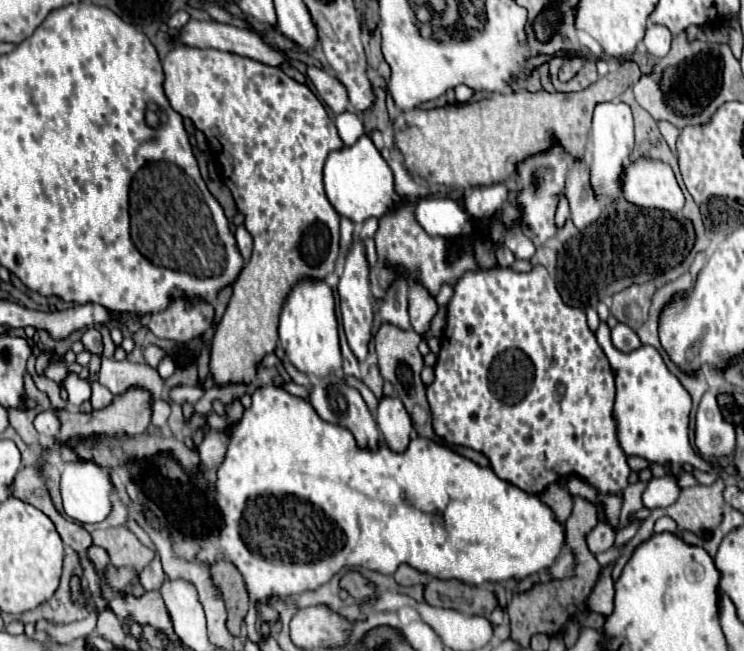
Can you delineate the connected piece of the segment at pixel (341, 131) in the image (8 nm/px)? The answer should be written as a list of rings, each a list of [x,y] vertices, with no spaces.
[[[346,111],[346,113],[340,113],[336,117],[336,127],[338,127],[338,135],[340,139],[344,141],[346,147],[354,145],[358,141],[358,137],[364,135],[364,125],[362,125],[362,119],[352,113],[352,111]]]

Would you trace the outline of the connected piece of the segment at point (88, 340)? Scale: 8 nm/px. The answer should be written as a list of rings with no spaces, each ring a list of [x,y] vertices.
[[[90,327],[90,329],[84,333],[82,343],[84,343],[84,349],[86,349],[86,351],[90,351],[92,355],[102,357],[102,339],[100,339],[100,333],[98,333],[94,327]]]

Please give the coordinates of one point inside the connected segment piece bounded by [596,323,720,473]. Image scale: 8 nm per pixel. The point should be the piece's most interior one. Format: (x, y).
(652, 408)

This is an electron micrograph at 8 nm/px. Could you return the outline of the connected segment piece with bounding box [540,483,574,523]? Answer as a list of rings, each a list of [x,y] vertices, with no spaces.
[[[558,483],[548,485],[548,487],[540,493],[540,499],[554,509],[558,521],[564,523],[564,521],[570,517],[570,513],[572,513],[572,503],[574,503],[574,501],[572,501],[572,495],[570,495],[562,485],[558,485]]]

